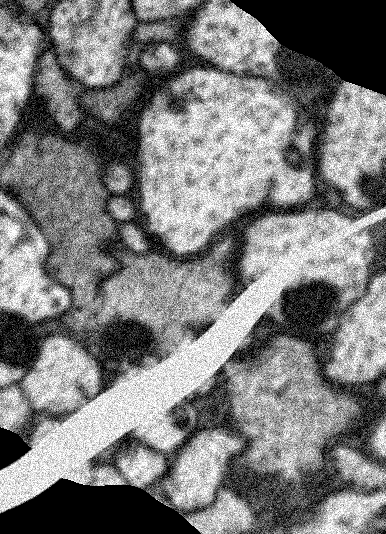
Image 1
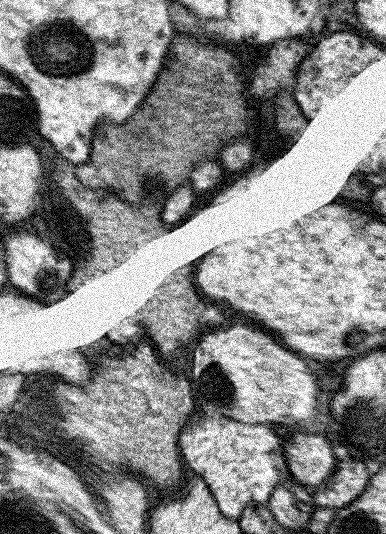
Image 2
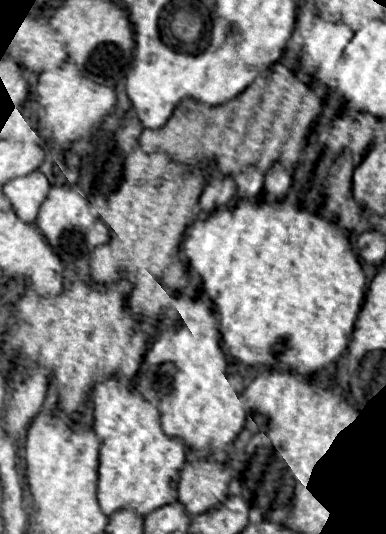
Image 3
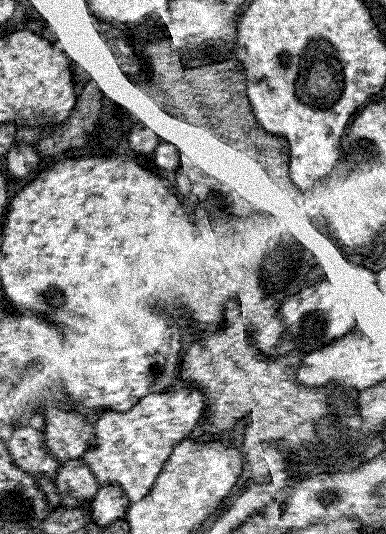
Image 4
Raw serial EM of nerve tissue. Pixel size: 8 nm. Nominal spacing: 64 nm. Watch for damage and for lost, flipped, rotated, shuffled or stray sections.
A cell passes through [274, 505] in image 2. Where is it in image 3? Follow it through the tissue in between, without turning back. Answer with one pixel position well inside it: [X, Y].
[165, 527]

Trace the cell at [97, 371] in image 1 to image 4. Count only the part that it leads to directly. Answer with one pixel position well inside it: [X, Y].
[354, 209]

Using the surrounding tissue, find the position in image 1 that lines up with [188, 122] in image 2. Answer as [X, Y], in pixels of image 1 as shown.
[67, 197]

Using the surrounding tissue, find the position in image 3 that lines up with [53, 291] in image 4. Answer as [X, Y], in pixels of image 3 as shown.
[285, 339]

